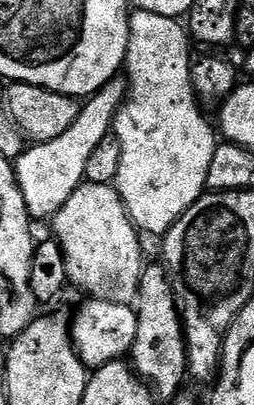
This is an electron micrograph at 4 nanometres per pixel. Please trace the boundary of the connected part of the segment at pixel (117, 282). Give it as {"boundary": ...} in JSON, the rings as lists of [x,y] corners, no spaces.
{"boundary":[[[84,181],[56,212],[53,225],[53,238],[63,250],[67,277],[72,287],[80,286],[84,295],[103,298],[106,302],[131,304],[136,301],[139,281],[145,269],[143,246],[139,243],[141,234],[131,223],[114,185]]]}

